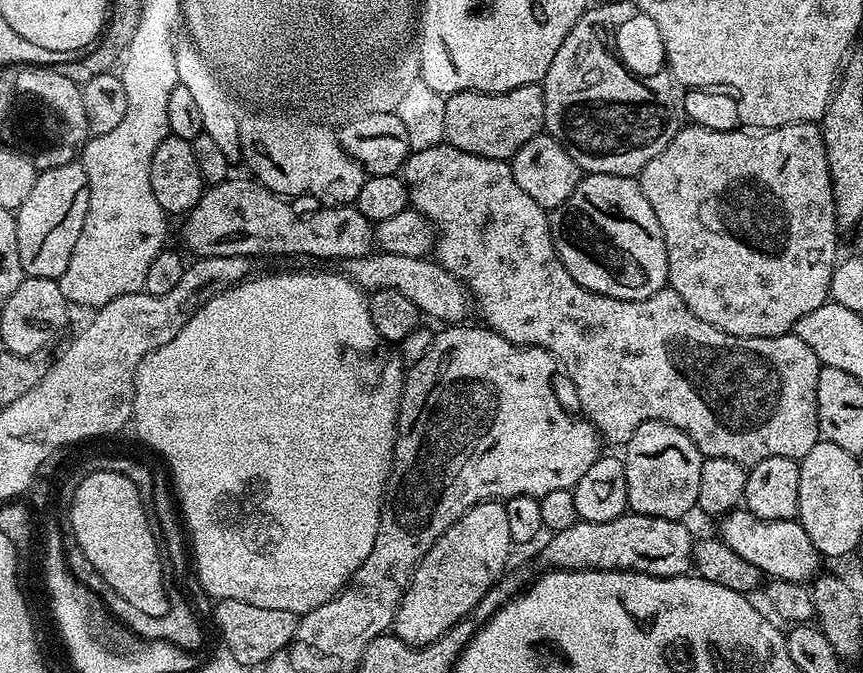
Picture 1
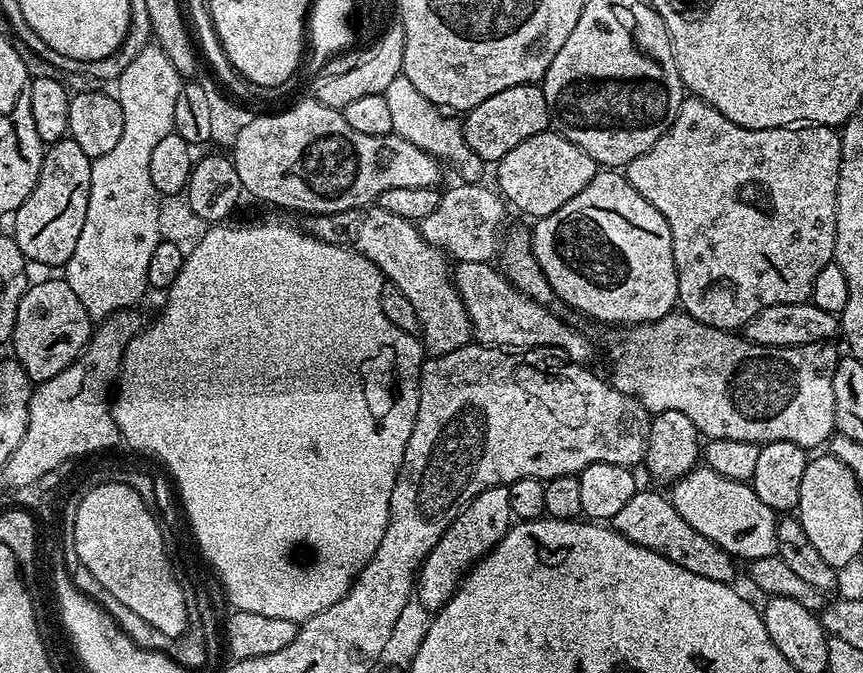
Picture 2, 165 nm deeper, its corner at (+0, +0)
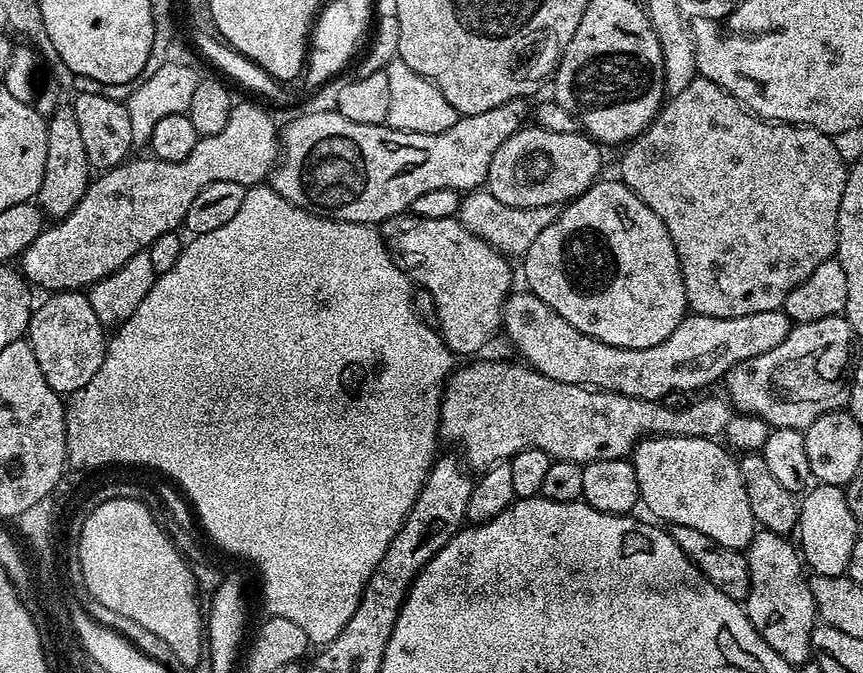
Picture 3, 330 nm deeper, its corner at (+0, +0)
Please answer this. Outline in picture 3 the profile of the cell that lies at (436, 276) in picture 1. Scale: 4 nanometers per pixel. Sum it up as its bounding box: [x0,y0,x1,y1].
[502,290,792,401]

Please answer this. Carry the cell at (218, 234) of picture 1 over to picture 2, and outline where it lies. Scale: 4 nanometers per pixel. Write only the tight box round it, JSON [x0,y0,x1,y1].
[307,206,473,357]

